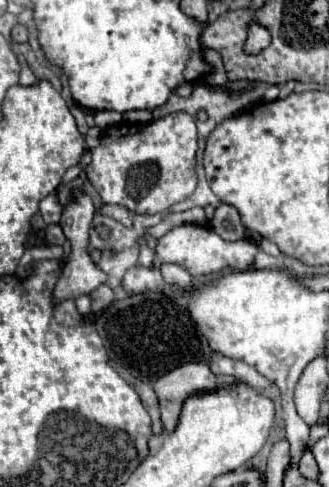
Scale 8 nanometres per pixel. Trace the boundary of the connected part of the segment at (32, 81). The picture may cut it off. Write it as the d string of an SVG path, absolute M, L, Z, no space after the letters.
M18 57L20 59L20 65L22 65L22 73L20 73L20 85L22 87L34 87L38 85L38 79L34 77L34 73L28 69L28 65L24 63L24 57Z

